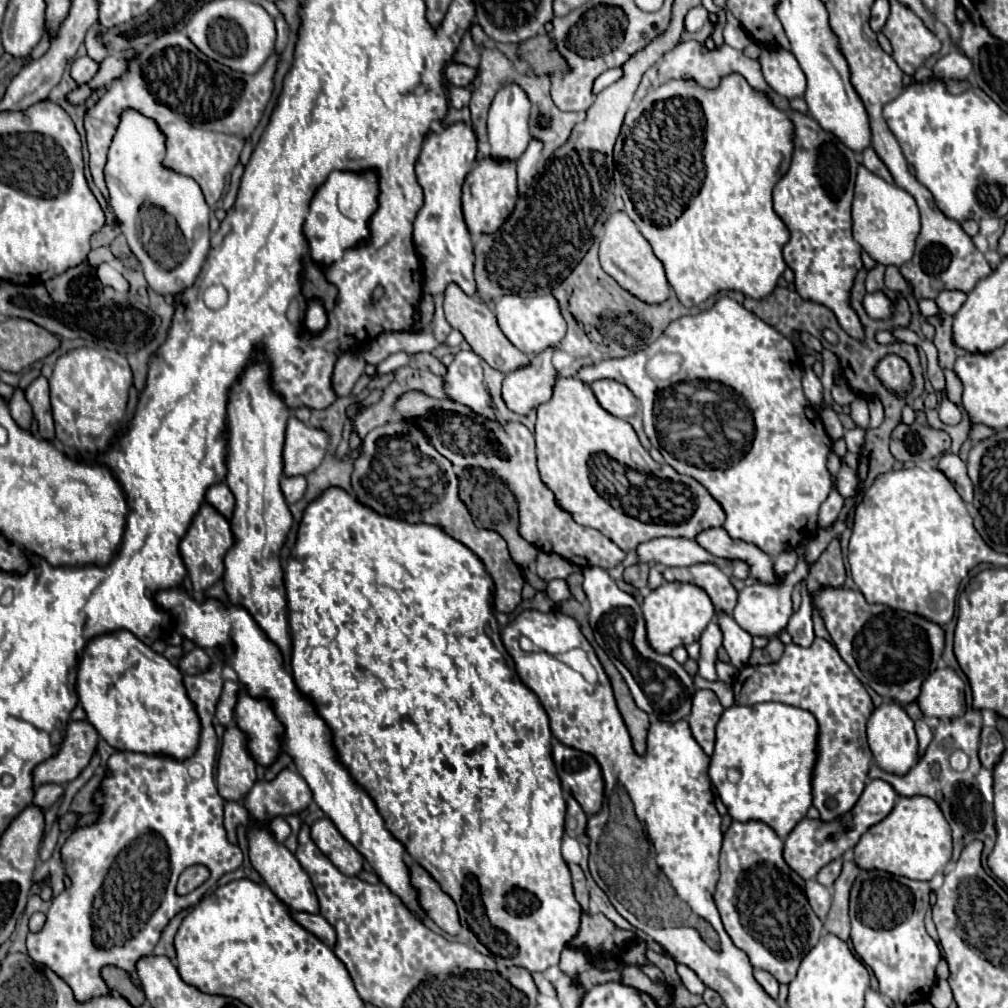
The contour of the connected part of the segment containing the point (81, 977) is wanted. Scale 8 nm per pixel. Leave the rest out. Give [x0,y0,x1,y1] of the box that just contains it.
[27,655,243,1003]

